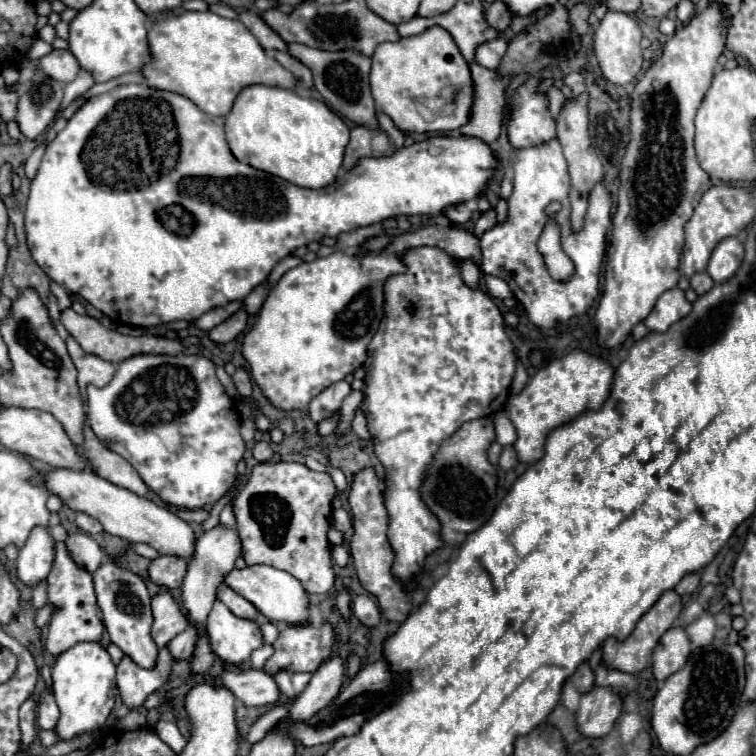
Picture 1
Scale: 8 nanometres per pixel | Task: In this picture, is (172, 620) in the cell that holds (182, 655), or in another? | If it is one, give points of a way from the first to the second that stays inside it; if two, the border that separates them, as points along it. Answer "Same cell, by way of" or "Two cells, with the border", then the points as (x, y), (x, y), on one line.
Two cells, with the border (166, 648), (169, 641), (172, 641), (179, 633), (182, 633), (190, 626)

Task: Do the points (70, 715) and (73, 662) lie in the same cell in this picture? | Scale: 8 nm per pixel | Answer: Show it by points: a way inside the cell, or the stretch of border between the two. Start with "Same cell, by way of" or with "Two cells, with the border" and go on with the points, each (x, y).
Same cell, by way of (73, 675)

